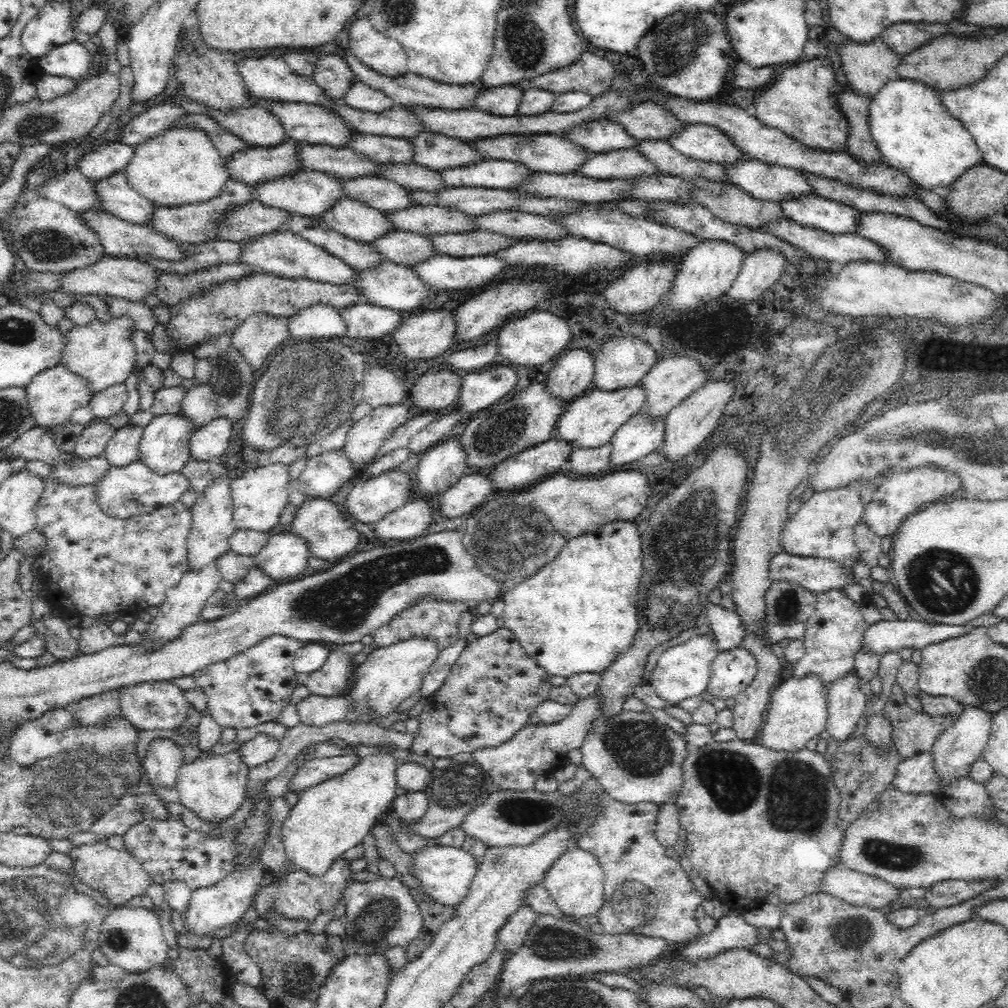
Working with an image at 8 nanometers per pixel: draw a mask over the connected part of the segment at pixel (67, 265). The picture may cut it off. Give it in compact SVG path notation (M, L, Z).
M44 197L20 203L1 224L8 234L8 248L12 250L15 259L22 260L28 271L66 272L94 264L106 255L100 239L90 231L86 222L82 222L77 212Z

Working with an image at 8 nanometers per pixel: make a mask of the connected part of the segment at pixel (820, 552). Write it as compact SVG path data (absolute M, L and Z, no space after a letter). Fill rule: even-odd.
M859 487L830 488L813 494L801 502L796 514L790 516L781 533L784 553L798 557L830 559L853 570L859 560L855 544L855 525L861 522L865 505L860 501Z

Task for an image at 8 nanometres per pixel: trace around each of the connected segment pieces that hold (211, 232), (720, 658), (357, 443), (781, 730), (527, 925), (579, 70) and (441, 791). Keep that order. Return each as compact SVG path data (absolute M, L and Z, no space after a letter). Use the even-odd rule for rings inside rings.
M228 180L223 187L222 194L215 199L200 204L189 204L179 207L163 207L154 205L152 216L144 222L144 225L154 230L154 233L160 233L172 241L184 243L196 242L202 244L206 240L216 239L216 222L222 220L224 212L228 208L232 208L234 204L244 204L244 202L252 201L253 188L242 182Z
M734 648L719 651L711 664L711 674L706 692L711 699L726 700L734 698L753 681L757 672L757 663L749 650Z
M403 401L374 408L370 414L353 424L347 432L343 452L353 462L357 472L366 468L376 450L415 413L418 410L409 401Z
M815 675L804 678L790 677L783 680L771 694L768 718L758 734L757 742L776 751L796 752L806 748L809 740L825 731L828 718L826 688Z
M523 903L518 909L502 924L501 930L498 930L496 938L502 942L507 953L518 950L529 930L540 918L540 914Z
M583 52L574 65L554 70L542 77L531 78L530 81L521 81L514 86L524 90L542 89L555 94L579 90L594 98L608 90L614 78L614 66L608 60L590 52Z
M473 760L463 763L452 762L444 769L435 768L431 772L428 786L423 790L430 802L428 814L414 824L407 825L407 828L414 834L422 835L425 839L435 839L448 830L461 828L465 816L470 814L471 810L482 806L490 793L500 790L502 788L496 786L487 772L482 770Z

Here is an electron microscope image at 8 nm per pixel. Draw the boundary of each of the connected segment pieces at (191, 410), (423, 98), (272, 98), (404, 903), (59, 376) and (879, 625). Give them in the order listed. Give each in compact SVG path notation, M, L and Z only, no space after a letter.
M197 384L186 391L181 413L199 428L219 417L218 393L209 384Z
M351 53L344 55L343 60L350 66L354 77L359 82L386 93L394 104L401 107L426 107L428 109L434 109L436 107L436 109L445 109L446 111L469 110L473 108L477 94L479 93L478 86L443 84L435 82L430 78L423 78L409 71L405 75L396 78L386 77L374 70L370 70L369 67L359 62Z
M267 52L262 56L246 57L238 61L237 70L252 98L278 103L307 103L322 107L330 106L334 102L334 99L327 97L326 93L314 83L312 77L295 74L281 57L271 57Z
M396 877L370 878L369 881L353 881L343 892L345 912L341 917L345 934L340 938L345 956L360 954L382 955L389 948L404 948L420 934L422 915L408 886Z
M59 364L36 374L26 386L26 401L28 401L30 417L33 418L34 426L45 429L64 426L69 422L70 415L76 408L88 405L91 398L90 388L86 379L72 373Z
M991 612L984 613L982 616L977 616L974 618L974 622L968 621L968 624L964 624L964 626L954 626L949 624L928 624L924 620L916 621L912 618L908 618L906 620L897 621L879 621L875 624L868 625L868 628L864 632L864 636L862 636L862 640L860 642L860 646L858 646L858 654L874 654L875 656L882 656L882 654L888 654L888 652L896 652L902 648L912 648L912 649L922 649L929 644L934 644L936 642L940 642L952 637L960 636L962 634L966 634L970 632L972 628L976 628L978 626L984 626L989 628L994 626L996 622L1000 622L1001 618L998 618L992 615Z

